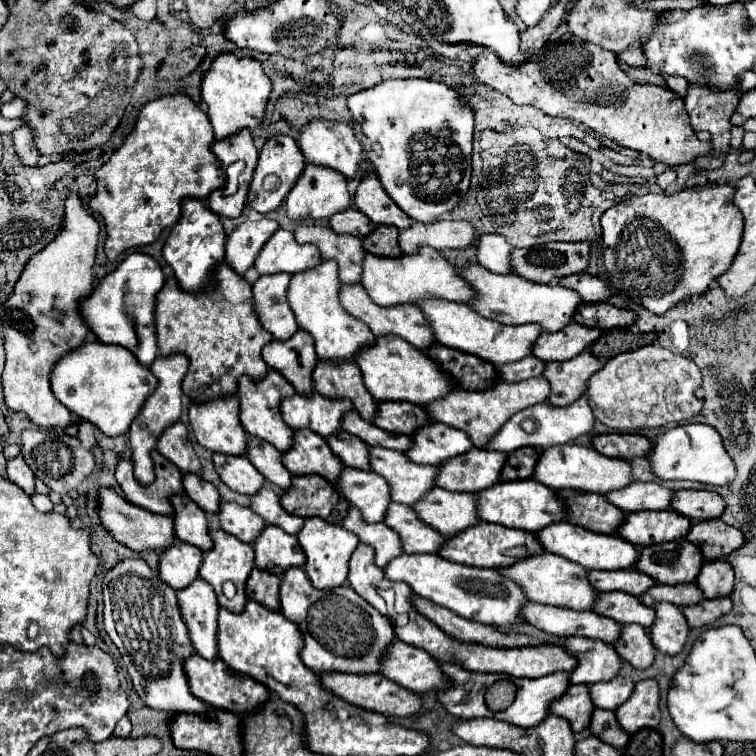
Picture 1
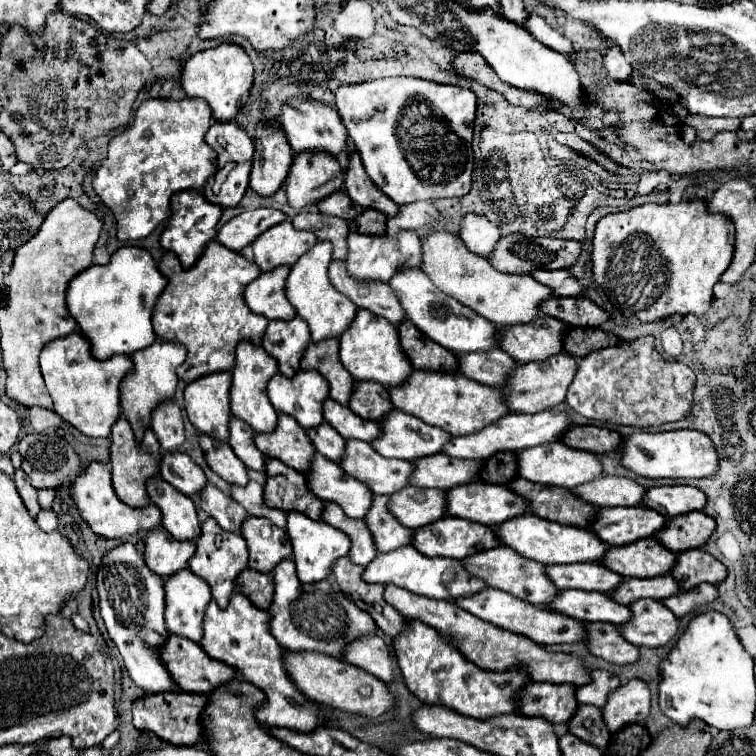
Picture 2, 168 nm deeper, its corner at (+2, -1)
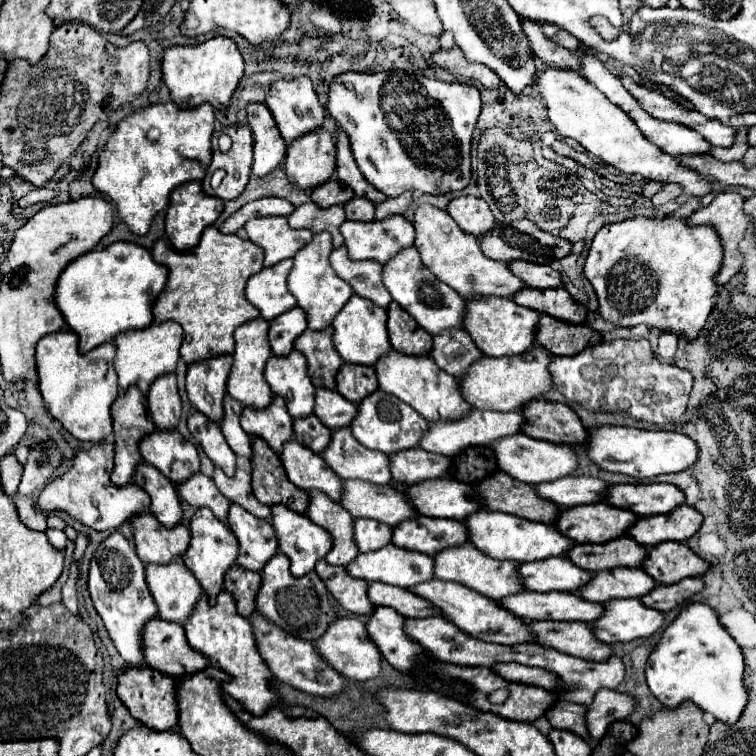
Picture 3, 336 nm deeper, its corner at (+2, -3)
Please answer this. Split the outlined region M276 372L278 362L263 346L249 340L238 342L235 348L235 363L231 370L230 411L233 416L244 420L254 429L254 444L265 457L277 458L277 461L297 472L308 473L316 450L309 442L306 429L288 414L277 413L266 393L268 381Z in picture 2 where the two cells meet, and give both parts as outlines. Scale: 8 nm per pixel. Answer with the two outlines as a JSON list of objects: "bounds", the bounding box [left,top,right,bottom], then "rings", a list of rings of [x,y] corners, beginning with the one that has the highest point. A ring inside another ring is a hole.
[{"bounds":[230,340,278,433],"rings":[[[241,340],[235,348],[235,363],[231,370],[230,411],[247,422],[255,433],[269,433],[276,428],[278,413],[270,402],[266,387],[272,375],[278,372],[278,362],[263,346]]]},{"bounds":[254,413,316,473],"rings":[[[278,413],[278,422],[272,432],[254,434],[254,444],[265,457],[277,458],[277,461],[301,473],[308,473],[316,453],[306,429],[284,413]]]}]

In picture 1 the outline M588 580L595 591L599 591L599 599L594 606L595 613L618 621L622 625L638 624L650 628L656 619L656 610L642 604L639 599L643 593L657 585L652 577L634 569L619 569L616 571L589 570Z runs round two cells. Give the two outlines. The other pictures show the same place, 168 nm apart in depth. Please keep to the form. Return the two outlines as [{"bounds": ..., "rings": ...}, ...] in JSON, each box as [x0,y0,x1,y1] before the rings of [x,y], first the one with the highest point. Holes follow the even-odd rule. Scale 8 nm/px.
[{"bounds":[588,568,657,596],"rings":[[[637,568],[616,571],[589,570],[588,580],[599,593],[624,592],[634,596],[641,596],[657,585],[652,577]]]},{"bounds":[594,592,656,628],"rings":[[[624,592],[599,593],[594,611],[622,625],[638,624],[645,628],[650,628],[656,619],[656,610],[642,604],[639,596]]]}]

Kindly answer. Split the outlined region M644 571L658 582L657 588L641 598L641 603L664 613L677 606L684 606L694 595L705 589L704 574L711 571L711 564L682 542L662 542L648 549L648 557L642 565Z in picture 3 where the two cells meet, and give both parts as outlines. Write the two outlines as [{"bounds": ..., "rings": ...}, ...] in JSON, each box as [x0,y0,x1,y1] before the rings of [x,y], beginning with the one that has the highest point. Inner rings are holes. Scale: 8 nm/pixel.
[{"bounds":[642,541,711,585],"rings":[[[668,541],[648,549],[642,568],[658,584],[672,585],[685,578],[704,577],[711,564],[685,543]]]},{"bounds":[641,577,705,613],"rings":[[[703,577],[685,578],[678,584],[658,584],[657,588],[641,598],[641,603],[649,608],[660,610],[664,613],[677,606],[684,606],[694,595],[699,595],[705,589]]]}]

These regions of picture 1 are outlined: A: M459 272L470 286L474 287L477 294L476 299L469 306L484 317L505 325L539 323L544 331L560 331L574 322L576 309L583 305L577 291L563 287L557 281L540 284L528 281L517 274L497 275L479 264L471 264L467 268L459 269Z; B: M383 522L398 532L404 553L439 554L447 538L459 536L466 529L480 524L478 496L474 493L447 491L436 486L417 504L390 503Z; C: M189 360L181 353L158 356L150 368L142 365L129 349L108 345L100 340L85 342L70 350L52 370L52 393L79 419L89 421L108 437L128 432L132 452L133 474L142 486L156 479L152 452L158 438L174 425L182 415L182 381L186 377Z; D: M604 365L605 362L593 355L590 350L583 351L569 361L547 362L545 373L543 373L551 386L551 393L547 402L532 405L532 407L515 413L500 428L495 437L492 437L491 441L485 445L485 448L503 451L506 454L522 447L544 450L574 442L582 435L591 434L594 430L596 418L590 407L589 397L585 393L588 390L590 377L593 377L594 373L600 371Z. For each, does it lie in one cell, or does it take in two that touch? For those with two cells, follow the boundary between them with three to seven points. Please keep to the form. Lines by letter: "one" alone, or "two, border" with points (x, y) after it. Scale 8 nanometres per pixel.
A: one
B: two, border (411, 506), (421, 520), (447, 537)
C: two, border (148, 368), (157, 379), (158, 384), (133, 419), (128, 431)
D: two, border (584, 394), (565, 406), (546, 402)

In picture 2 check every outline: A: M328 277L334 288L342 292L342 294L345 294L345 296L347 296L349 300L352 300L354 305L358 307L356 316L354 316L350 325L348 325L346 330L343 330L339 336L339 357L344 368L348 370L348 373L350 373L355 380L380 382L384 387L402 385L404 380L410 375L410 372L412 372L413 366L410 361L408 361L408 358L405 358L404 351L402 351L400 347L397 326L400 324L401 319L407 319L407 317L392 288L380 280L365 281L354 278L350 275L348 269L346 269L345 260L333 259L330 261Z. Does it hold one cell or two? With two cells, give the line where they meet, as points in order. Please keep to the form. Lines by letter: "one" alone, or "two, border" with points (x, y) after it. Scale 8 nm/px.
A: two, border (358, 308), (362, 307), (385, 317), (396, 327)

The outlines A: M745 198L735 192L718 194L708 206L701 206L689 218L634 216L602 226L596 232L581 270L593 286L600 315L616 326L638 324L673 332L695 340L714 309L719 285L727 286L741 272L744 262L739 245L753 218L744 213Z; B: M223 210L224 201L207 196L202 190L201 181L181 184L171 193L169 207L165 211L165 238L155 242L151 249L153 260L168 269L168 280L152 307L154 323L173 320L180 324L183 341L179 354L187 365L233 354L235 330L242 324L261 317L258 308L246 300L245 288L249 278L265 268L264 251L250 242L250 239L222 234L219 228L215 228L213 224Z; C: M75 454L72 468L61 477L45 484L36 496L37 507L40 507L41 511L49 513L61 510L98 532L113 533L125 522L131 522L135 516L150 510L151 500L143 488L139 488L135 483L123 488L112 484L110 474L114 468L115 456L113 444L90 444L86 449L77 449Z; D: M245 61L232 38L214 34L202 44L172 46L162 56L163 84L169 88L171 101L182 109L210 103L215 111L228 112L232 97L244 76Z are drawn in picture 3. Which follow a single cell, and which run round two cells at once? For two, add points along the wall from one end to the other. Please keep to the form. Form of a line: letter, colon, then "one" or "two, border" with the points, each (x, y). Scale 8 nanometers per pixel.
A: two, border (686, 219), (690, 225), (709, 224), (719, 236), (723, 254), (714, 279), (719, 284)
B: two, border (212, 225), (208, 225), (201, 232), (193, 248), (176, 249), (166, 237)
C: one
D: one

